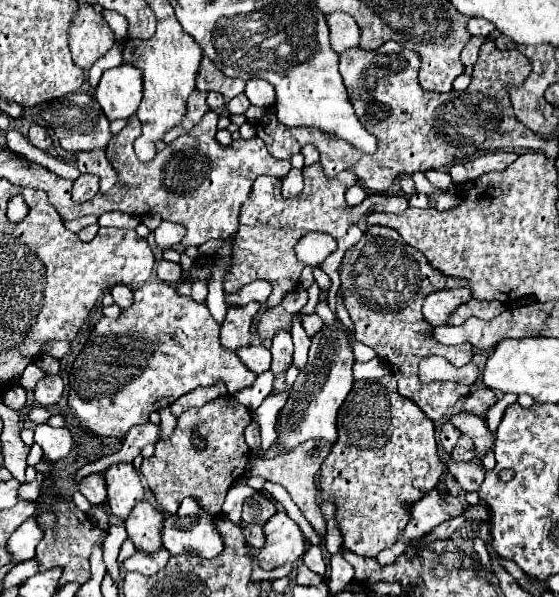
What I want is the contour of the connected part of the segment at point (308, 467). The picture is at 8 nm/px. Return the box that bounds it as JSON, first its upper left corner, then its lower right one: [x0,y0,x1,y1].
[245,439,333,539]

